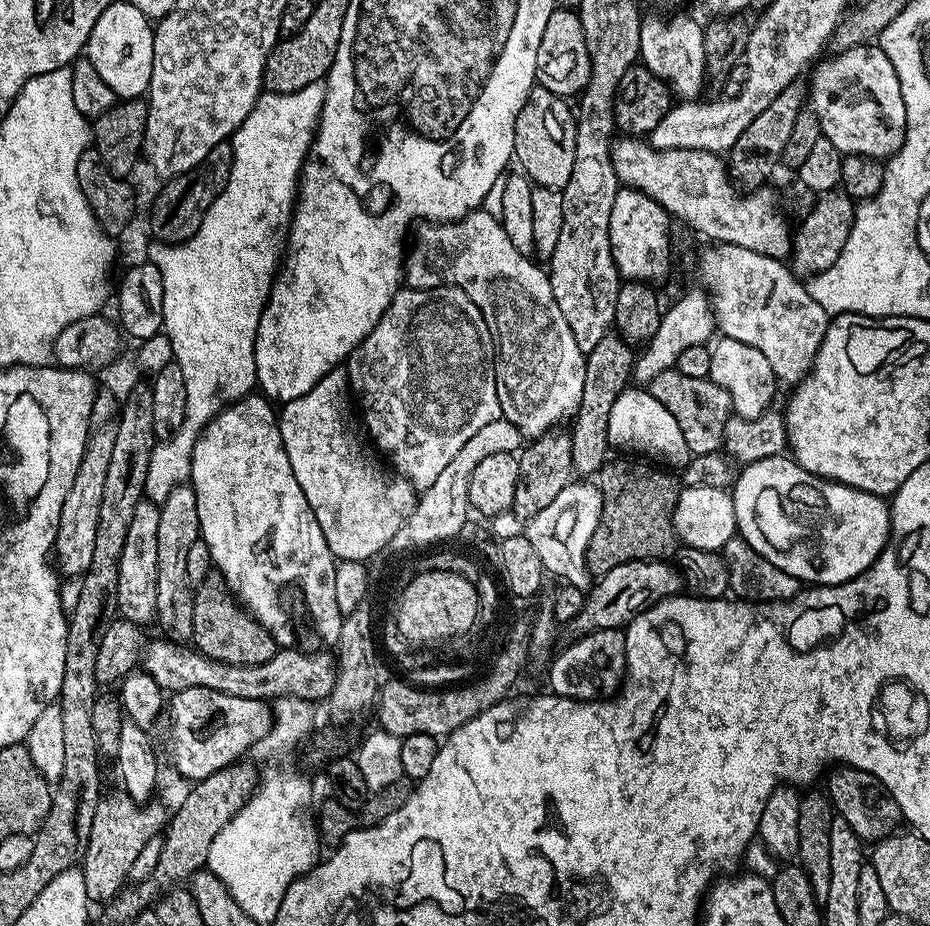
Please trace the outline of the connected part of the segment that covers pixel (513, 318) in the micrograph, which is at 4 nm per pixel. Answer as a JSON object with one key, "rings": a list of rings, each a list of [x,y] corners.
{"rings":[[[477,210],[455,222],[421,223],[411,237],[410,247],[404,257],[404,280],[409,288],[456,285],[486,309],[496,335],[496,380],[500,414],[524,437],[539,437],[545,432],[559,429],[563,420],[568,422],[573,419],[582,401],[586,353],[578,346],[566,318],[562,316],[562,310],[558,310],[547,271],[535,259],[522,255],[515,248],[497,217]]]}

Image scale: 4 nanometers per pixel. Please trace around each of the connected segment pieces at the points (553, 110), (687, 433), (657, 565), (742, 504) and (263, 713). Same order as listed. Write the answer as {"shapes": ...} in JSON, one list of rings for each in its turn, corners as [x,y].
{"shapes":[[[[533,86],[522,110],[518,110],[518,118],[514,122],[514,160],[519,171],[523,172],[533,185],[538,188],[554,188],[562,190],[566,182],[570,182],[570,174],[574,171],[574,142],[576,141],[576,117],[565,97],[554,94],[550,90]]],[[[673,367],[652,380],[650,391],[654,398],[658,398],[658,402],[662,402],[662,406],[666,406],[666,410],[670,410],[670,414],[674,414],[678,427],[682,430],[682,438],[686,438],[686,446],[693,456],[723,449],[726,422],[734,413],[730,394],[726,394],[722,386],[718,386],[710,378],[690,378]]],[[[668,560],[622,562],[622,566],[614,566],[614,570],[603,573],[588,589],[582,610],[566,625],[566,632],[569,632],[569,637],[579,638],[607,628],[623,629],[639,612],[646,612],[650,605],[658,603],[659,600],[664,600],[667,596],[677,595],[681,591],[680,584],[682,585],[681,573]]],[[[784,454],[771,456],[770,458],[762,458],[753,464],[743,465],[743,467],[739,469],[736,483],[732,485],[730,491],[732,494],[732,501],[734,502],[736,531],[738,535],[741,536],[741,538],[743,538],[755,552],[762,554],[762,558],[774,562],[774,566],[778,566],[778,570],[786,570],[786,574],[798,578],[808,586],[815,586],[818,584],[845,584],[854,578],[858,578],[858,574],[867,572],[869,566],[879,558],[888,541],[888,531],[890,530],[890,508],[886,503],[885,497],[875,496],[869,492],[851,488],[845,484],[840,484],[836,480],[824,480],[821,476],[810,474],[804,467],[797,464],[795,460]]],[[[194,686],[190,690],[175,693],[167,701],[166,718],[167,716],[168,736],[172,739],[168,752],[172,755],[172,764],[176,767],[177,774],[185,776],[188,782],[205,780],[210,778],[210,774],[237,763],[243,757],[240,755],[246,753],[250,748],[255,749],[260,741],[269,736],[274,723],[273,713],[265,701],[254,698],[236,698],[234,694],[224,694],[202,686]]]]}

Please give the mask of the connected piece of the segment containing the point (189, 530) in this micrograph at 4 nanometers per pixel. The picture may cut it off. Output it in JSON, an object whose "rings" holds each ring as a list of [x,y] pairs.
{"rings":[[[191,483],[179,484],[165,500],[159,501],[160,517],[158,518],[158,598],[156,599],[155,623],[160,623],[160,628],[165,637],[177,642],[188,642],[192,639],[194,626],[194,585],[186,574],[186,557],[190,546],[200,539],[200,523],[198,522],[198,498],[194,494]]]}

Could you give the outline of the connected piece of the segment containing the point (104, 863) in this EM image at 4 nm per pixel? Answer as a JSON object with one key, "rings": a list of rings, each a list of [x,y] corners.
{"rings":[[[126,794],[119,795],[113,800],[101,799],[98,810],[94,810],[94,826],[90,826],[90,838],[82,861],[86,894],[92,902],[108,902],[120,895],[129,883],[130,866],[134,866],[142,846],[146,846],[150,838],[161,835],[170,819],[169,809],[157,802],[139,804]]]}

